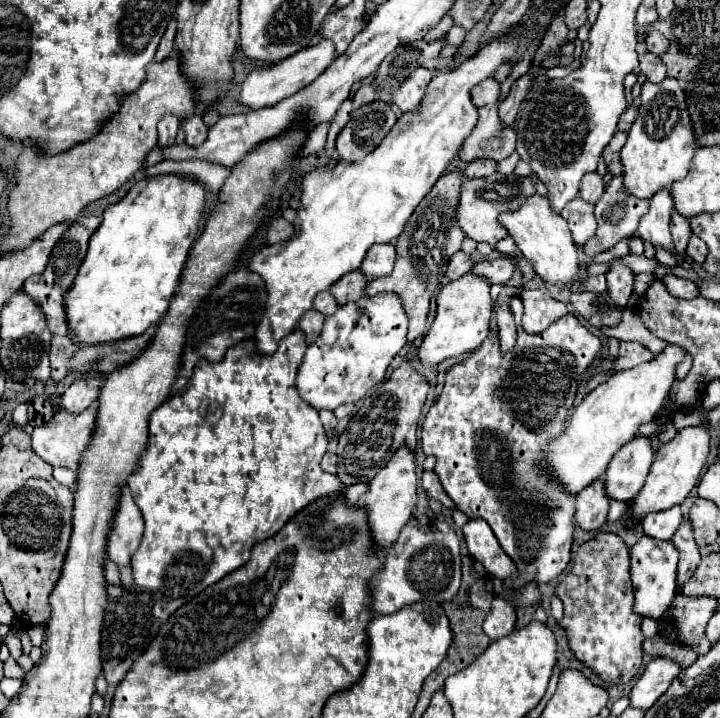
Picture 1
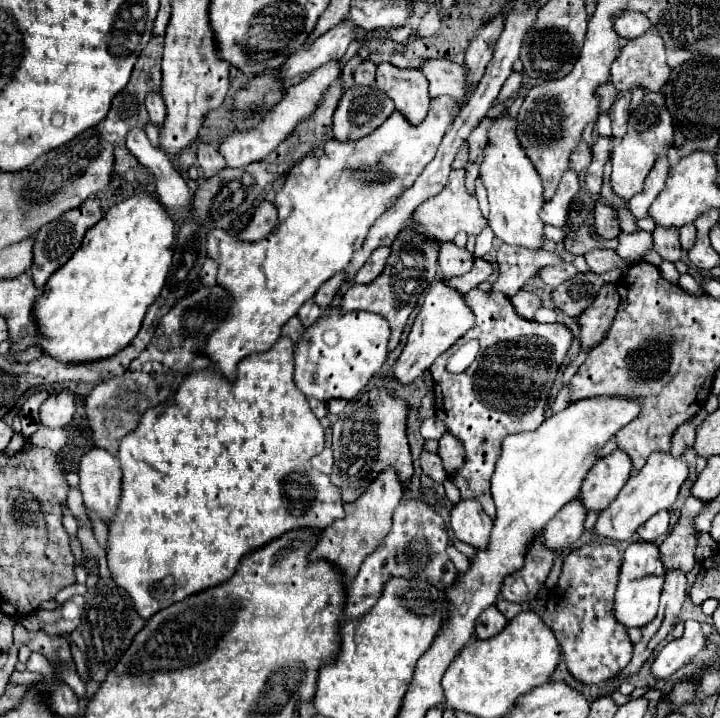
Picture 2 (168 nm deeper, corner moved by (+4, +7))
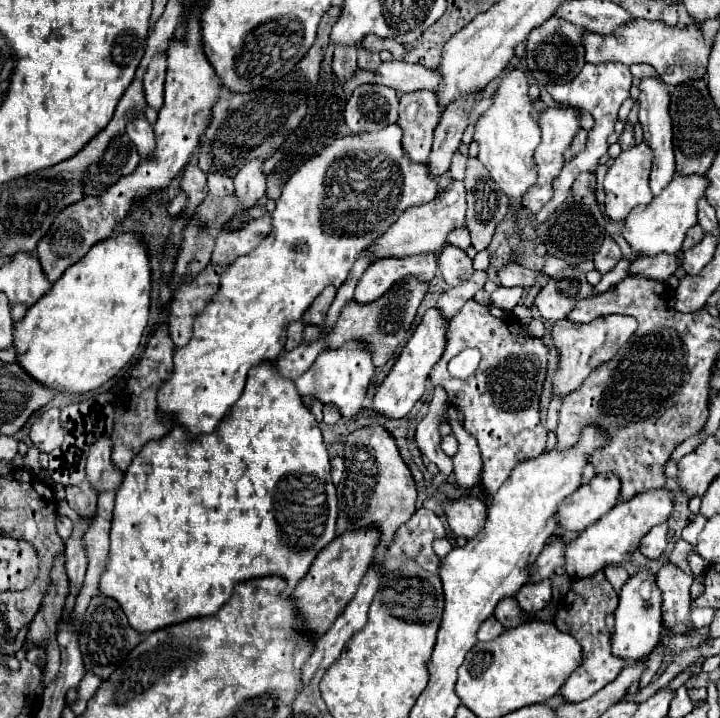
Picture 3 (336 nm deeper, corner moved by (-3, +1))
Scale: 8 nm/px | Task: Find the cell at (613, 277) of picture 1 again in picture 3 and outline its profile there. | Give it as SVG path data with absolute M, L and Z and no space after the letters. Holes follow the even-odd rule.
M606 316L606 318L596 318L590 324L568 324L568 320L556 322L550 328L550 336L554 340L554 348L560 356L560 362L556 366L554 378L552 378L552 396L568 396L574 392L582 382L588 378L588 374L600 366L602 362L608 362L634 334L636 330L636 320L630 316Z

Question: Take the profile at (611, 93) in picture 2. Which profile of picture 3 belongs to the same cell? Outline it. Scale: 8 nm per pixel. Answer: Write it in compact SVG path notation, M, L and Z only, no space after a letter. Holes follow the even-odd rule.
M606 62L602 66L584 64L582 72L572 82L558 84L558 86L548 86L548 92L550 92L550 96L556 102L564 102L564 104L572 104L572 106L578 106L582 110L588 110L594 116L594 128L588 132L586 148L580 154L576 154L572 160L564 162L560 174L554 178L554 182L552 182L554 196L552 196L552 200L546 206L542 206L542 210L536 212L536 222L544 222L558 206L562 206L562 202L570 194L570 186L572 186L576 174L596 172L598 170L598 160L608 152L606 138L614 132L614 122L618 118L618 108L630 96L630 84L632 84L632 74L630 74L630 70L628 70L626 64Z

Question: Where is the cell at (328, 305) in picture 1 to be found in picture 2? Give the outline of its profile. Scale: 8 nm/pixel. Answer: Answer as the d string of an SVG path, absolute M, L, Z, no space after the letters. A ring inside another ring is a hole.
M307 300L301 306L301 310L297 312L297 316L303 322L303 326L311 326L321 316L321 312L323 312L323 308L319 308L319 304L315 304L315 300Z

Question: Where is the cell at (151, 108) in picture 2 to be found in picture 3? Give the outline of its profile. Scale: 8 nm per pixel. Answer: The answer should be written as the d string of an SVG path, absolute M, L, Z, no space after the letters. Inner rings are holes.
M156 52L144 74L144 96L148 106L160 110L164 104L164 74L166 74L166 52Z

